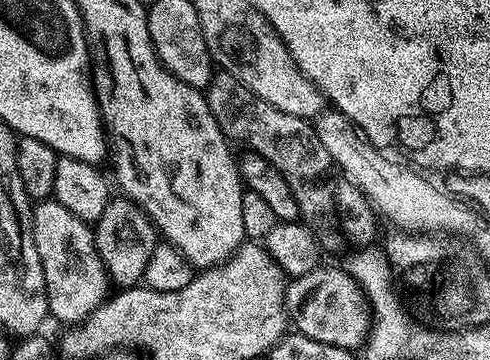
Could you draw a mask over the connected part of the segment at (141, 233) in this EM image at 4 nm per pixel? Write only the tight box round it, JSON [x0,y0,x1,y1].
[94,195,158,290]

